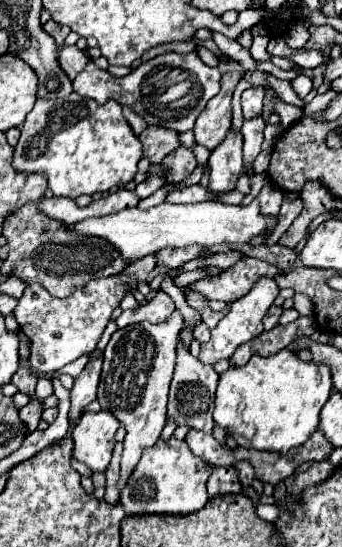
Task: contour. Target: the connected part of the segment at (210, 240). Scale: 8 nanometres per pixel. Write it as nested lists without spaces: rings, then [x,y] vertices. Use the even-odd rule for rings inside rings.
[[[254,199],[248,207],[226,205],[220,201],[206,201],[194,205],[172,205],[160,203],[146,211],[134,207],[124,209],[106,217],[84,219],[76,225],[68,225],[68,229],[78,231],[82,235],[94,235],[110,241],[124,259],[130,263],[142,259],[144,255],[156,253],[164,247],[188,247],[188,245],[220,245],[220,243],[248,243],[252,237],[262,235],[266,231],[274,231],[278,219],[264,217],[258,211],[258,199]]]

